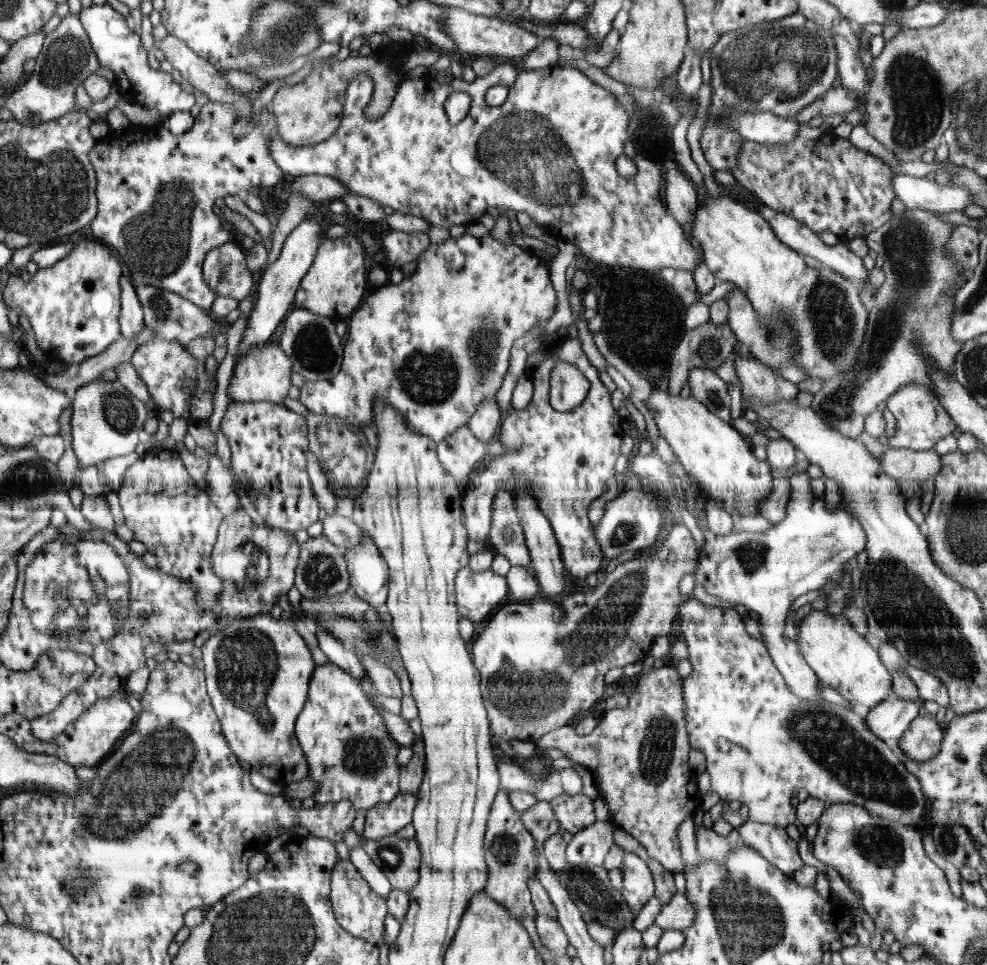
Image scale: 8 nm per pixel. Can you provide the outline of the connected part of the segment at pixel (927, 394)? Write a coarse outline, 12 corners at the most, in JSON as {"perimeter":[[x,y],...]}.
{"perimeter":[[902,385],[888,410],[887,447],[934,450],[957,428],[934,393]]}

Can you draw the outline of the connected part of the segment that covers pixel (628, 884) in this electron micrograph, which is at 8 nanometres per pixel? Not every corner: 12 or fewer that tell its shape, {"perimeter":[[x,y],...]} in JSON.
{"perimeter":[[626,852],[622,898],[633,912],[655,894],[647,862]]}

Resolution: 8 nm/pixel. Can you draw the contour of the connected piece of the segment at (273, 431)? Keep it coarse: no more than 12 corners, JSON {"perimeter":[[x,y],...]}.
{"perimeter":[[234,401],[219,430],[268,525],[318,520],[308,430],[282,403]]}

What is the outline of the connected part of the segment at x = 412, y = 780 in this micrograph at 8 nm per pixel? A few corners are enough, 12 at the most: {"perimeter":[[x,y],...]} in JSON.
{"perimeter":[[414,736],[412,760],[399,764],[401,793],[419,794],[426,772],[426,748]]}

